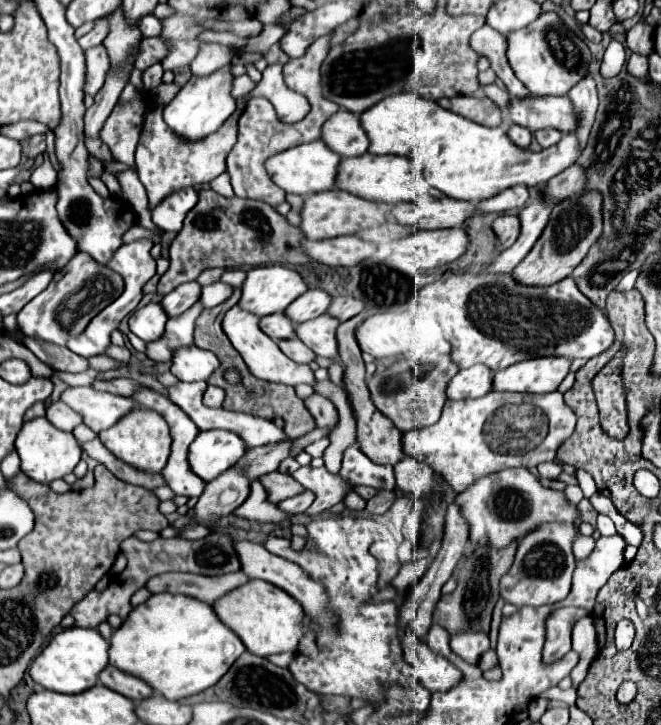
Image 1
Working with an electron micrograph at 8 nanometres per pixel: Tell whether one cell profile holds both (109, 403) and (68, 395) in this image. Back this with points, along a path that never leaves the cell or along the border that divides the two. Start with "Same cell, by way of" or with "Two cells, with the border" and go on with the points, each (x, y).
Same cell, by way of (89, 399)

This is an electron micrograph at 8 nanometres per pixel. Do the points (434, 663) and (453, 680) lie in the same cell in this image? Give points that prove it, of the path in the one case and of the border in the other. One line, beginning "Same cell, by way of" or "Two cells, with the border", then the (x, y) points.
Same cell, by way of (447, 675)

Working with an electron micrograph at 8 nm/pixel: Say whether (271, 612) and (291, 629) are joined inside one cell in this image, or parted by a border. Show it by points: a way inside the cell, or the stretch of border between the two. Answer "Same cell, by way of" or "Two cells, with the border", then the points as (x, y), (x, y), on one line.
Same cell, by way of (284, 617)

